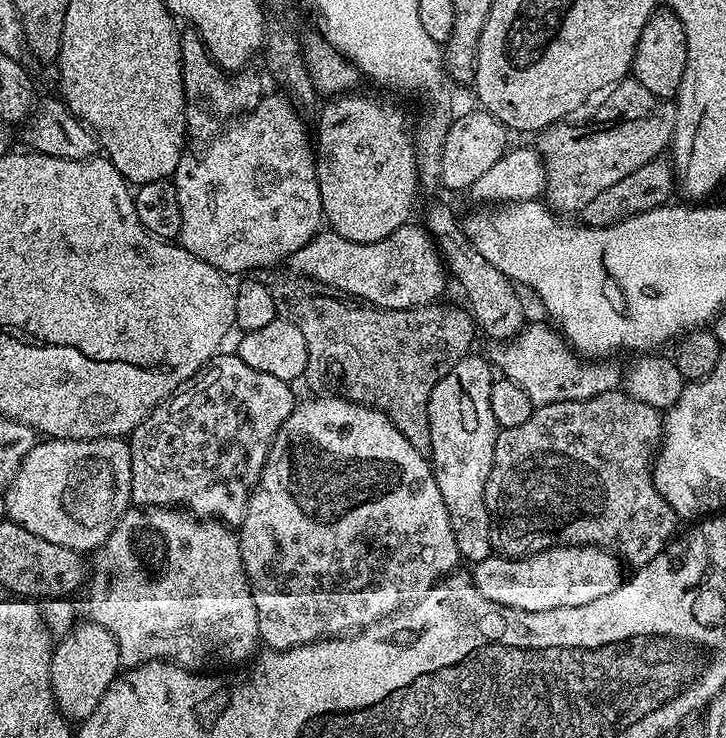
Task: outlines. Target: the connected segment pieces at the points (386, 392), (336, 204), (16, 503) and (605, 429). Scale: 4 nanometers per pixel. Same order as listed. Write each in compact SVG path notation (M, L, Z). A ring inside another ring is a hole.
M291 270L283 271L273 271L273 276L267 277L266 283L270 294L274 294L277 317L298 326L298 330L302 330L302 338L306 338L307 371L313 372L320 380L329 380L339 395L385 412L414 450L431 453L430 394L436 383L450 374L459 360L469 355L471 348L468 347L472 344L473 332L476 332L473 317L460 308L443 308L440 302L419 308L377 308L375 304L363 303L355 296L345 296L329 284L297 276Z
M356 94L337 95L329 99L328 105L320 112L320 121L314 124L314 155L316 158L316 181L320 187L320 197L324 207L324 220L329 224L331 231L336 232L342 238L350 242L378 242L394 230L398 230L402 225L409 223L412 207L416 204L416 192L418 193L418 173L416 170L416 145L413 133L408 132L408 120L404 117L404 112L396 104L391 104L388 100L379 100L376 96L354 96Z
M118 436L93 440L41 439L26 454L14 478L3 489L4 508L12 523L81 554L93 553L103 546L114 526L132 504L132 475L130 474L130 450L128 440Z
M615 390L600 393L597 396L582 401L554 402L553 405L537 407L522 422L522 426L500 428L496 434L494 446L494 462L490 470L490 478L486 482L486 510L490 514L492 529L490 538L493 549L501 556L533 556L542 550L556 548L559 544L594 544L598 548L606 548L609 552L620 557L625 565L632 564L633 569L641 568L650 563L660 551L668 547L670 541L677 535L676 511L658 494L656 483L652 477L654 457L659 449L664 434L661 413L654 406L646 406L646 402L638 402L638 398L629 396L627 391Z

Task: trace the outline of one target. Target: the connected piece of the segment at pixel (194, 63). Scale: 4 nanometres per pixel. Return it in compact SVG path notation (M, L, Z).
M188 26L183 29L180 49L182 50L182 86L187 135L201 142L214 140L224 131L233 117L256 107L258 103L258 96L255 96L256 88L252 84L244 84L239 88L232 81L235 79L230 78L229 73L213 64L212 57L208 55L206 46L195 28Z

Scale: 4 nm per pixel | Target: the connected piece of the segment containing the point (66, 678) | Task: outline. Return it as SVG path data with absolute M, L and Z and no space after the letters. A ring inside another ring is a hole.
M91 622L73 624L67 634L55 641L50 658L50 686L60 712L69 722L79 722L90 718L90 714L94 714L94 706L102 702L102 694L106 694L110 682L114 682L121 671L118 642L114 642L114 634L110 634L110 630Z

